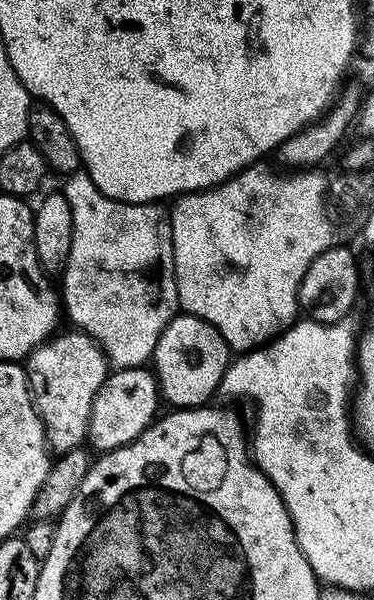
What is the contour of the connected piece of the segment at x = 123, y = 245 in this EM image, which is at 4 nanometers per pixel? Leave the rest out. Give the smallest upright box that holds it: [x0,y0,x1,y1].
[62,171,180,368]

